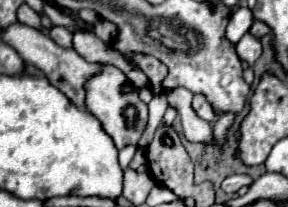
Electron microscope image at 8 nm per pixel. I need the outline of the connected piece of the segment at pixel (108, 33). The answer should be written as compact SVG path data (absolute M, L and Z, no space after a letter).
M100 20L96 26L94 26L94 34L104 40L104 42L112 42L112 38L116 36L116 26L112 26L112 22L104 22Z

